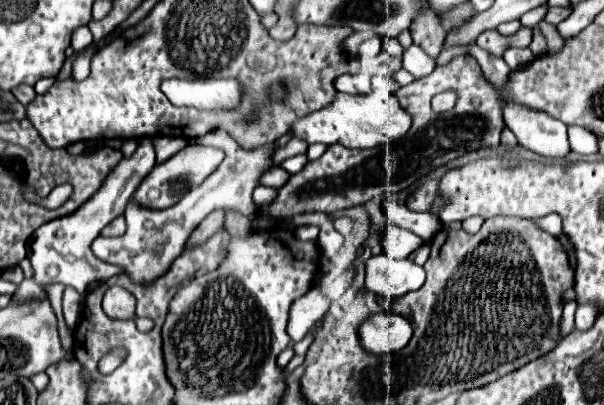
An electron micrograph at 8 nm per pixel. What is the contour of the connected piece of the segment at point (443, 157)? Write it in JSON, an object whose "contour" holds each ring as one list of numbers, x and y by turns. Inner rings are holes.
{"contour":[[454,56,448,64,438,66,430,76,418,78,412,84,400,88,396,92,396,98,400,106,412,116,412,126,404,138,368,150,350,150,338,144,328,146,318,160,308,162,302,172,290,176,290,180,282,188,278,188,276,198,270,204,258,206,258,218,284,220,308,212,332,214,342,208,360,206,376,198,376,186,378,196,398,194,436,166,448,164,450,160,470,150,482,146,496,148,500,144,500,132,504,128,500,104,496,102,492,86,484,80,478,62,472,56],[446,88,456,90,458,102,454,110,436,114,430,106,430,100,434,94,444,92],[474,96,480,98,480,108,472,106]]}

